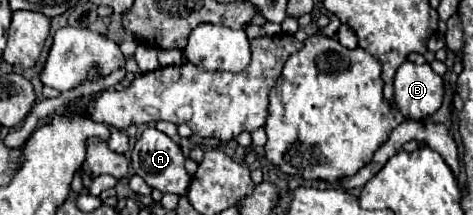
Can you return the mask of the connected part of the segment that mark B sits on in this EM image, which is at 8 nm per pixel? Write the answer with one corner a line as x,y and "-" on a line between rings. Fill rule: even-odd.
403,62
395,74
395,80
393,80
393,86
395,86
395,102
397,102
397,108
401,110
401,114
409,120
423,120
431,114
435,114
443,102
443,80
439,74
435,74
431,70
429,64
413,64
413,62

